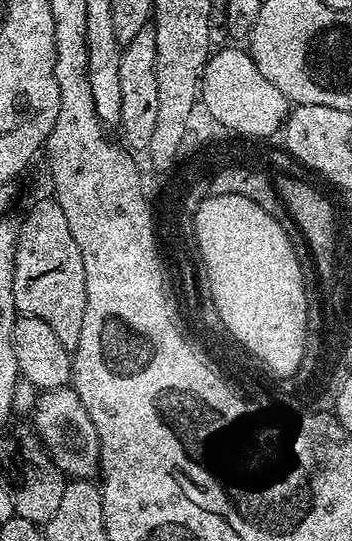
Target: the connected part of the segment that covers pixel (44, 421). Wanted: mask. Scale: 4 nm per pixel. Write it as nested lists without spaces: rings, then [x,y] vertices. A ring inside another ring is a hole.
[[[64,386],[42,391],[39,396],[34,403],[32,427],[46,446],[50,459],[70,479],[97,480],[102,465],[102,446],[96,425],[92,417],[88,417],[88,409],[84,409],[78,394],[69,386]]]

